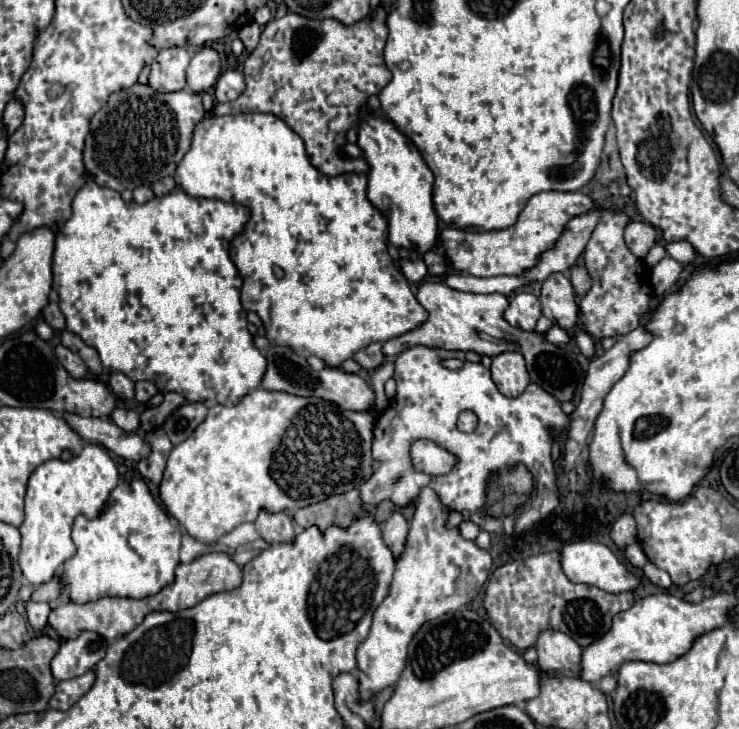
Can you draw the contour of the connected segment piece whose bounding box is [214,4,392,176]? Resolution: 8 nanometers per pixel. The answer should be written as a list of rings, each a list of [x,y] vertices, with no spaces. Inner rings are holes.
[[[378,4],[374,16],[366,16],[350,26],[336,18],[314,20],[294,12],[270,20],[262,30],[258,46],[244,62],[244,94],[234,102],[216,104],[214,114],[274,114],[304,140],[310,164],[322,174],[368,172],[368,164],[362,158],[346,158],[340,152],[346,142],[346,130],[358,120],[360,106],[392,78],[382,58],[388,36],[386,16],[386,8]]]

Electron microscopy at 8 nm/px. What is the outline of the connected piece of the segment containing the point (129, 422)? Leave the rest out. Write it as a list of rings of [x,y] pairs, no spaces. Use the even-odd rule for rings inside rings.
[[[116,408],[112,412],[112,422],[122,428],[124,432],[136,432],[138,426],[140,426],[140,418],[134,410],[128,410],[128,408]]]

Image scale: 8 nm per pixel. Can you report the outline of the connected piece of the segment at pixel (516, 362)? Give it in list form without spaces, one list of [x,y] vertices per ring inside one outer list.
[[[502,352],[494,356],[490,372],[494,384],[504,396],[518,396],[530,384],[524,356],[518,352]]]

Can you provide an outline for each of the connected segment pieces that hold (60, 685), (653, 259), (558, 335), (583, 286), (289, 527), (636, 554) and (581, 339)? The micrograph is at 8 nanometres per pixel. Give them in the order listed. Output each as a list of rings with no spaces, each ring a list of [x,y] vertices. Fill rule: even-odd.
[[[88,670],[86,674],[72,678],[72,680],[64,680],[64,682],[56,682],[56,692],[50,698],[50,708],[56,710],[68,710],[72,704],[76,704],[94,684],[94,672]]]
[[[654,244],[652,248],[650,248],[650,252],[646,254],[646,258],[644,258],[644,262],[646,262],[646,266],[648,268],[652,268],[652,266],[656,266],[662,258],[666,256],[666,250],[664,250],[664,246],[662,244]]]
[[[558,326],[550,328],[550,330],[544,334],[544,338],[546,338],[548,342],[552,342],[552,344],[566,344],[566,342],[568,342],[568,334],[566,334],[564,330],[560,330]]]
[[[572,266],[568,276],[570,276],[570,282],[572,282],[578,296],[584,296],[590,290],[592,280],[590,280],[590,274],[588,274],[586,266]]]
[[[260,510],[256,522],[254,522],[258,534],[268,542],[268,544],[276,544],[276,542],[288,542],[292,540],[292,536],[296,536],[294,532],[294,524],[292,518],[286,512],[268,512],[268,510]]]
[[[630,544],[630,546],[624,550],[624,556],[626,556],[626,560],[628,560],[632,566],[636,566],[636,568],[642,568],[642,566],[648,562],[648,558],[644,556],[644,552],[642,552],[642,548],[640,548],[638,544]]]
[[[574,332],[574,342],[578,344],[578,348],[584,356],[590,358],[594,354],[594,340],[588,332]]]

